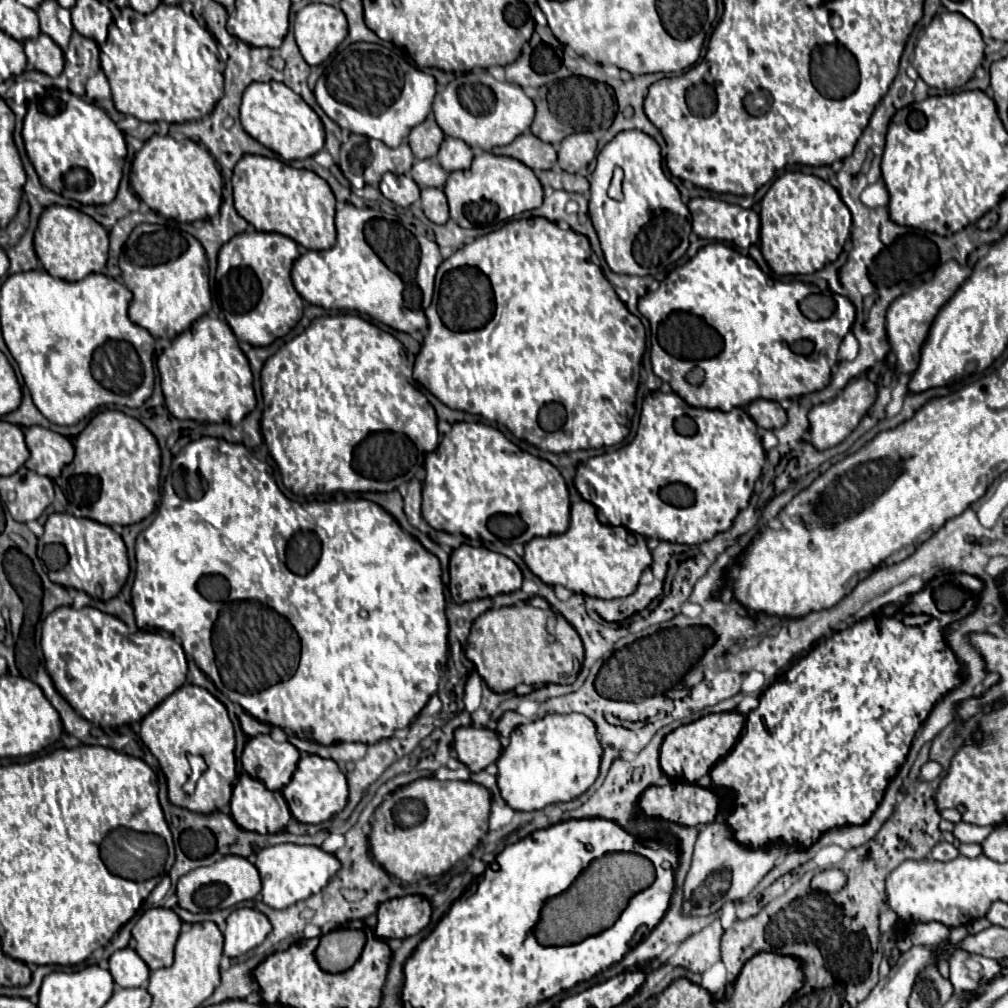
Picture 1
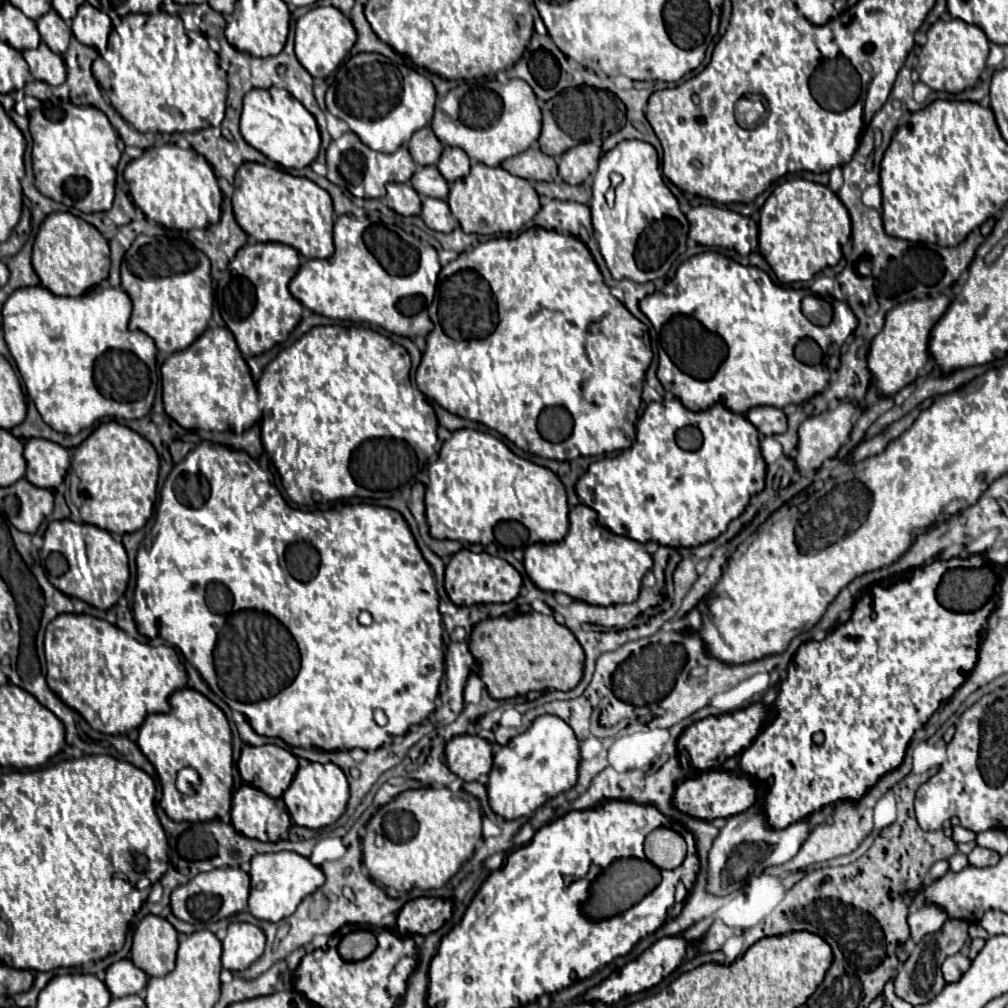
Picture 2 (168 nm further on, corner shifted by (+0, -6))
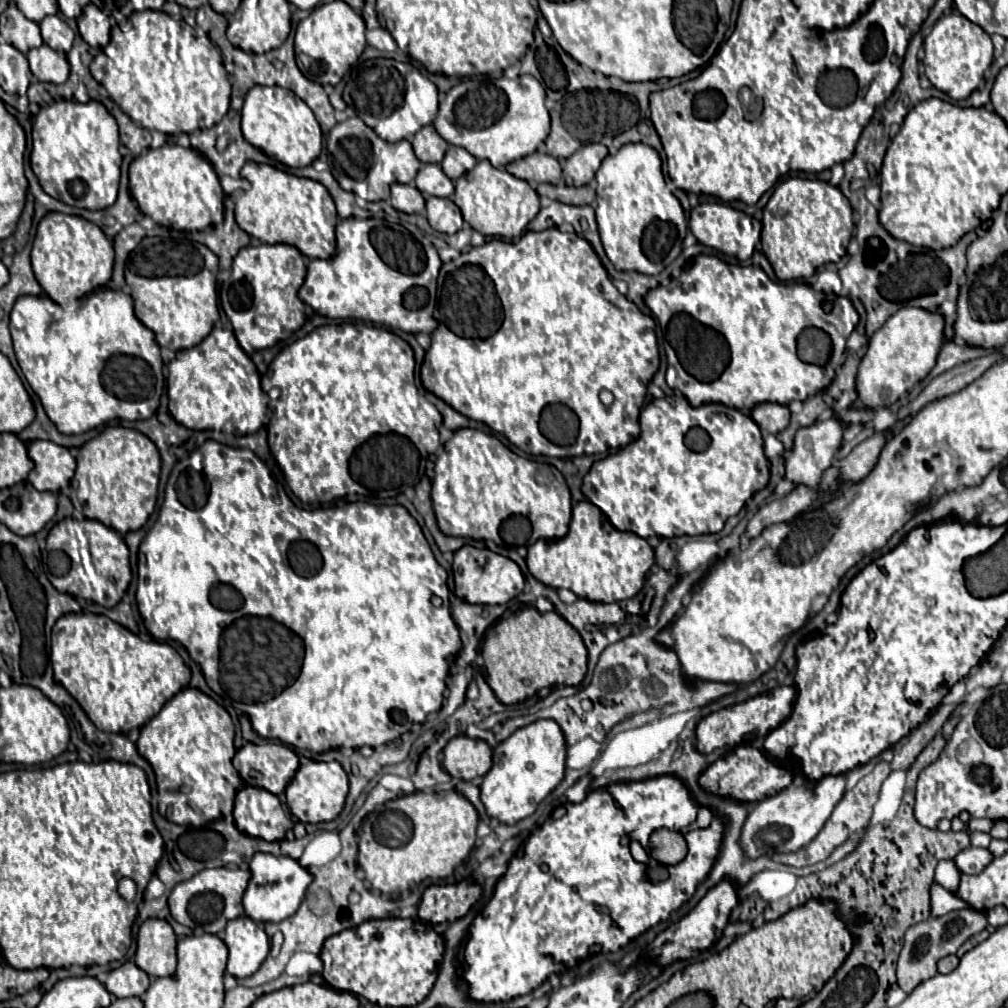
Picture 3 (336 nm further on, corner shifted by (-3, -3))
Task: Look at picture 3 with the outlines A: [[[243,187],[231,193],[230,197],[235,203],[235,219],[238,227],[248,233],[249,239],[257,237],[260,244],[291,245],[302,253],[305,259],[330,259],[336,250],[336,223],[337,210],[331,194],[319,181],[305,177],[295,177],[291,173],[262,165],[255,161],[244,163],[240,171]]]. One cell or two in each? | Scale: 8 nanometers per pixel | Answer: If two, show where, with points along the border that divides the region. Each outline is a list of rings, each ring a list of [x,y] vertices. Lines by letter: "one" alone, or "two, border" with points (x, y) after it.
A: one

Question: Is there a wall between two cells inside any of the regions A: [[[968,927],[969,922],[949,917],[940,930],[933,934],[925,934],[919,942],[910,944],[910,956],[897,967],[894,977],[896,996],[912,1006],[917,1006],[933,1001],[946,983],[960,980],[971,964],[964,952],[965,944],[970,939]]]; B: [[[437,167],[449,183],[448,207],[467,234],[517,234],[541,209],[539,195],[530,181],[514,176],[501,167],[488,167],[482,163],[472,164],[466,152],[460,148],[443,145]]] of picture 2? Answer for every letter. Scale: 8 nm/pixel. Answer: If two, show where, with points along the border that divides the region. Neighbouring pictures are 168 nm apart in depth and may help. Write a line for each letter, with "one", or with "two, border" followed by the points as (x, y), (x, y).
A: two, border (963, 951), (960, 950), (950, 955), (941, 964), (940, 971), (942, 977), (947, 982)
B: two, border (472, 164), (470, 171), (464, 177), (459, 177), (449, 185)

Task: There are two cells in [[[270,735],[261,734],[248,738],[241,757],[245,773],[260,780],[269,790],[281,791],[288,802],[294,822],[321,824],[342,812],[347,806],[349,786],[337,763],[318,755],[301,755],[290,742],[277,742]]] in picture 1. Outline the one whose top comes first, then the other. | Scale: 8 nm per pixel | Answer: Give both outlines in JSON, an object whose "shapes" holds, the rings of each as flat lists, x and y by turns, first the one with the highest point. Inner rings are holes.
{"shapes":[[[270,735,249,737,241,762,249,776,271,791,282,791,290,783,301,753,290,742,277,742]],[[306,753,301,755,290,783,281,792,288,802,294,822,315,825,331,820,344,810,349,797,349,786,345,774,334,760]]]}

